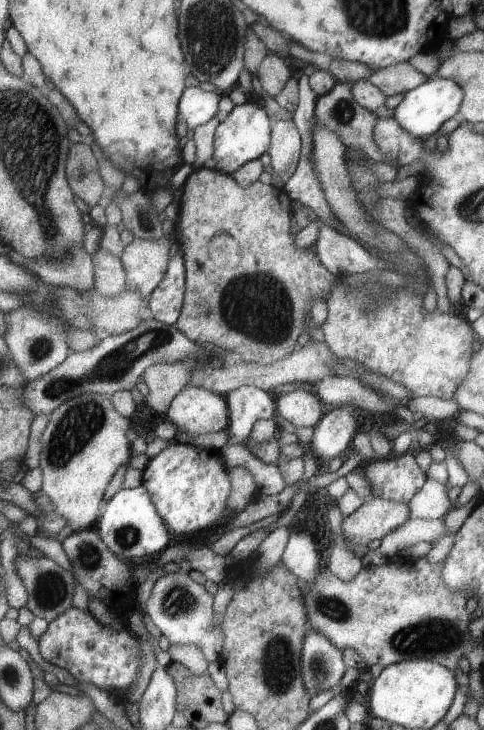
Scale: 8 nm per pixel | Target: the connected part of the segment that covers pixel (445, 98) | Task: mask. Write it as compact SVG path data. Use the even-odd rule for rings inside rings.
M434 76L404 94L404 99L394 110L394 119L401 123L402 128L411 136L425 140L426 136L438 132L446 120L458 116L464 98L465 91L457 82Z

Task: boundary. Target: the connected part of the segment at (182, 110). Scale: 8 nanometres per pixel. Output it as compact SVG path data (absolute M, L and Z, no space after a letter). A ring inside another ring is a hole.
M199 86L187 88L180 100L178 120L195 129L217 113L221 97L219 91L207 92Z

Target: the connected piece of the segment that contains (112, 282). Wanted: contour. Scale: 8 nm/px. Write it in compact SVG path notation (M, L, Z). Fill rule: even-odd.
M100 248L95 254L97 289L104 295L113 297L123 293L128 284L128 273L123 257Z

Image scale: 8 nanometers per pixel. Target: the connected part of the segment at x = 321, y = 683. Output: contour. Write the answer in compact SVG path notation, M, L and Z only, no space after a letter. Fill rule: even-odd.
M312 629L305 638L304 648L301 652L301 670L306 690L310 689L312 692L317 692L317 694L324 691L324 689L337 690L346 669L347 667L342 659L342 650L336 648L322 631Z

